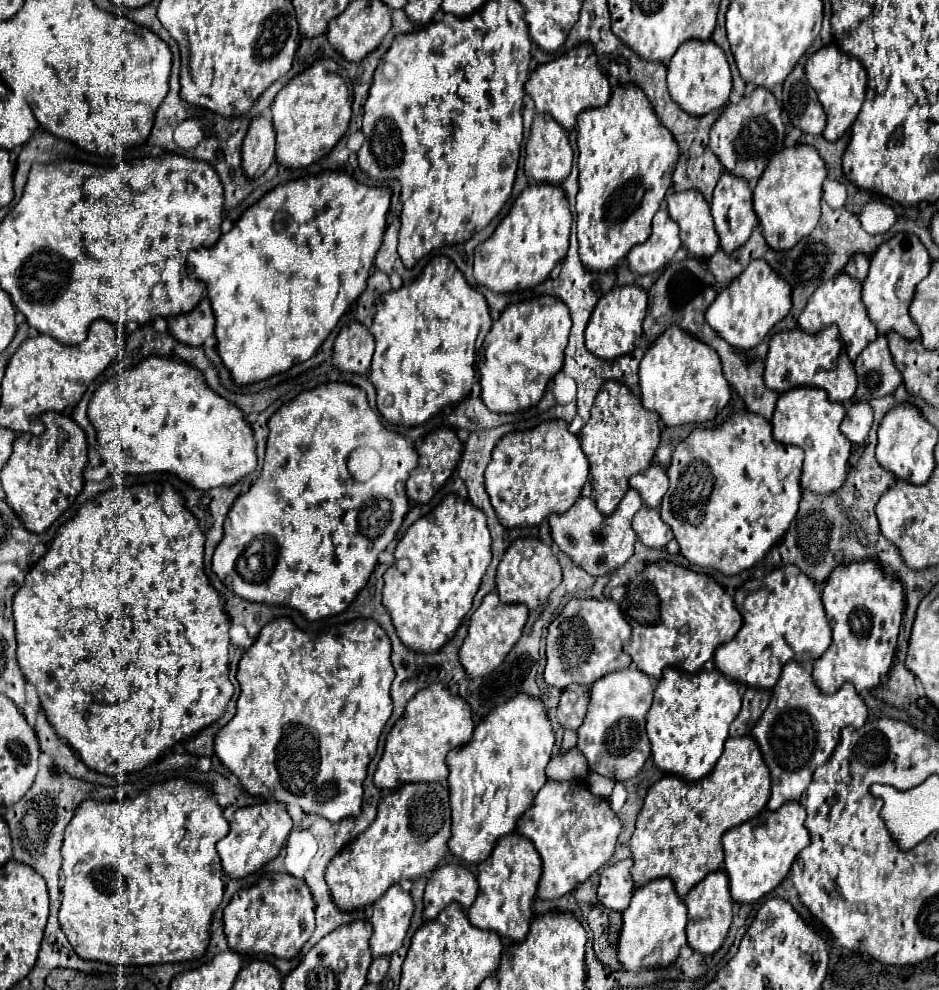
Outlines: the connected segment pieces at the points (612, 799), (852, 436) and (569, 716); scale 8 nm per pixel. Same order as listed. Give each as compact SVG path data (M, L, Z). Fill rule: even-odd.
M617 782L615 784L615 788L613 788L613 794L609 796L609 805L615 813L617 813L625 804L626 798L627 792L625 790L625 786L623 786L621 782Z
M853 402L841 422L841 432L853 442L863 444L873 424L873 408L867 402Z
M569 684L569 688L565 688L561 694L557 718L563 728L577 730L587 716L587 708L589 708L589 688L581 684Z

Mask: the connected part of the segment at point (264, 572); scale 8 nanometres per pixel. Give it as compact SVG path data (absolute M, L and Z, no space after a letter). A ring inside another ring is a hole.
M327 382L321 384L313 390L307 390L303 394L299 394L295 400L291 400L289 404L281 406L267 422L269 426L269 440L267 440L267 452L265 452L265 462L263 462L263 470L261 476L251 484L251 488L247 490L247 494L241 494L231 510L225 516L225 536L221 540L221 544L215 548L213 554L213 572L219 576L219 580L237 596L249 600L249 602L265 602L265 604L281 604L281 606L289 606L299 610L307 620L321 620L327 616L335 616L339 612L343 612L353 598L357 596L357 592L367 584L369 574L373 572L375 564L377 564L377 556L381 550L385 550L385 546L397 536L397 530L407 514L407 494L405 494L405 482L411 474L411 470L415 470L417 466L417 450L413 446L413 442L397 432L387 430L377 412L369 406L367 394L365 390L361 390L355 384L343 384L343 382ZM365 444L379 444L379 456L381 456L381 468L379 472L367 480L367 482L357 482L351 478L351 474L347 472L347 458L353 450L357 448L365 448Z

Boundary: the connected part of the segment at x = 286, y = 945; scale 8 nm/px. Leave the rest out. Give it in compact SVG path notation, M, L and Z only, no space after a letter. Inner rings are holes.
M273 872L271 878L263 878L251 888L239 890L229 906L223 910L223 924L225 924L225 936L229 942L229 948L239 954L273 954L277 958L293 958L299 954L301 946L311 938L315 930L315 902L309 892L309 886L303 880L293 878L291 874Z

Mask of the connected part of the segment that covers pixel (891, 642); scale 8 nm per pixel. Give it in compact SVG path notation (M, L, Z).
M859 560L837 566L825 588L823 606L833 630L833 644L813 664L813 678L821 692L833 694L843 682L851 682L857 692L871 690L879 684L893 664L905 594L893 574L885 574L879 560Z

